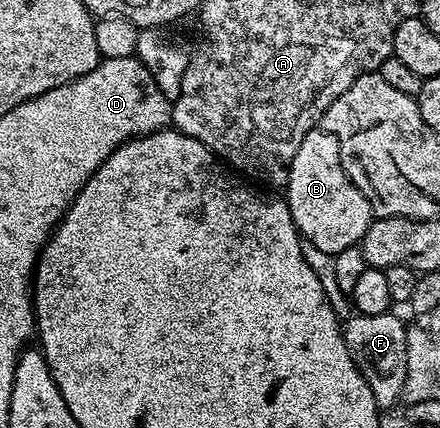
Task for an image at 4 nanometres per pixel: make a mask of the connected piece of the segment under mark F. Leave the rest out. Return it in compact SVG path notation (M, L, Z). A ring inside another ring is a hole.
M392 313L379 316L362 314L348 319L343 326L351 360L355 360L363 380L367 380L378 407L381 408L402 401L407 376L407 326L393 317Z

